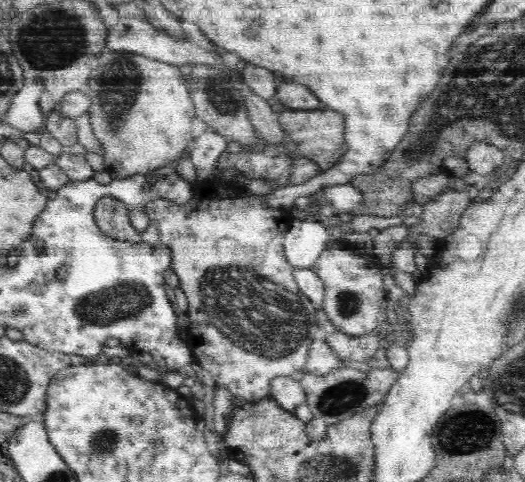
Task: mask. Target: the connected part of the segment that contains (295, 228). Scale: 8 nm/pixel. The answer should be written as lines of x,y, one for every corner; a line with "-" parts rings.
294,220
289,224
284,239
284,252
287,263
293,269
309,269
331,242
326,222

